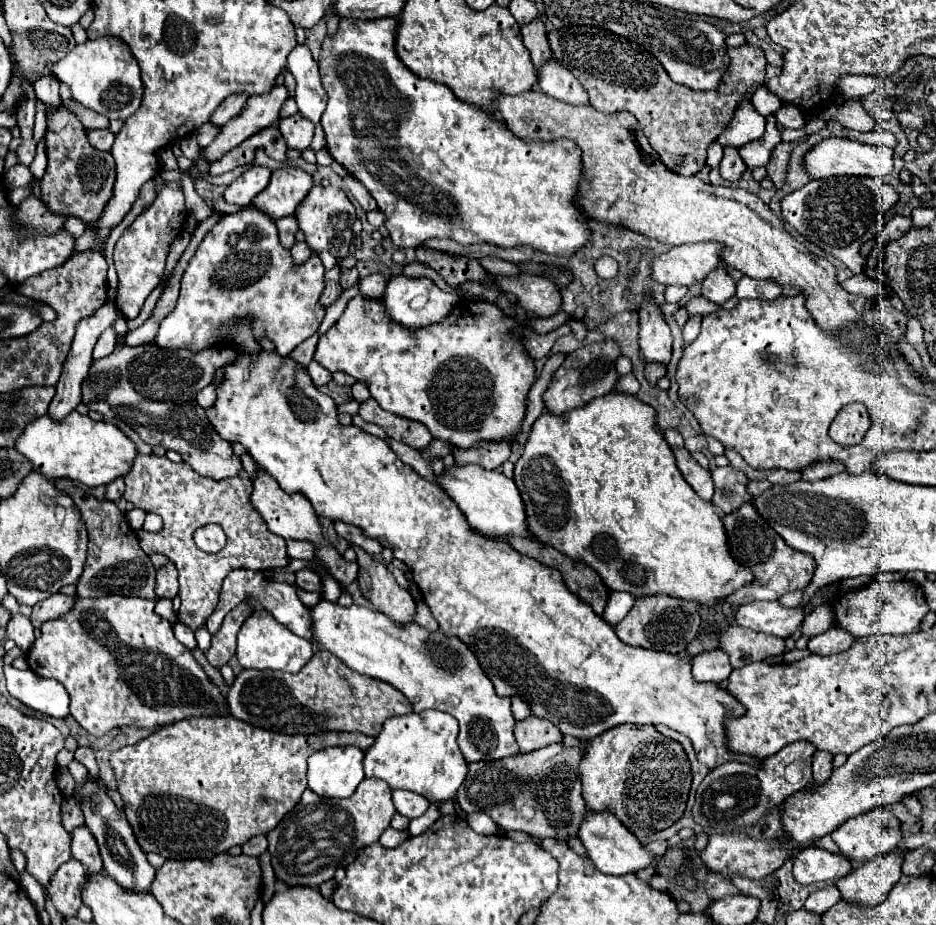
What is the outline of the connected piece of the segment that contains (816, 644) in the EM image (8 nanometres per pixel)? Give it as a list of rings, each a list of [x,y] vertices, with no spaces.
[[[829,628],[827,632],[819,634],[819,636],[813,636],[809,640],[809,650],[813,654],[821,654],[821,656],[829,656],[829,654],[837,654],[837,652],[843,652],[847,650],[851,644],[855,642],[853,636],[849,636],[849,632],[843,632],[843,628]]]

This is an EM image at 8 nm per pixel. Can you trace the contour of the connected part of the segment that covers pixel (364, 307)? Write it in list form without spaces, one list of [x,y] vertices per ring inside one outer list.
[[[355,296],[345,312],[341,314],[341,318],[319,338],[317,344],[317,352],[315,352],[315,360],[327,368],[329,372],[345,372],[349,376],[353,376],[357,382],[367,384],[367,388],[371,390],[371,398],[375,398],[379,402],[379,406],[387,412],[423,422],[431,434],[439,440],[445,440],[453,446],[461,446],[461,448],[469,448],[475,446],[477,440],[505,440],[505,438],[515,438],[521,432],[521,422],[525,418],[525,404],[527,404],[527,392],[531,390],[533,382],[535,382],[535,364],[533,358],[527,354],[525,346],[519,342],[515,328],[521,326],[521,322],[517,322],[511,316],[505,316],[497,306],[493,306],[491,302],[459,302],[455,304],[455,308],[445,316],[445,320],[439,320],[437,324],[429,326],[429,328],[417,328],[417,330],[409,330],[409,328],[401,328],[401,324],[393,322],[385,310],[385,304],[381,298],[363,298],[363,296]]]

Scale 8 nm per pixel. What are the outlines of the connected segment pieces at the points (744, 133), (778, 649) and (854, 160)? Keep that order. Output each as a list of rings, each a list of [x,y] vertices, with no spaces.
[[[743,102],[731,124],[725,128],[725,132],[717,138],[717,142],[733,148],[741,148],[753,140],[761,140],[761,134],[765,134],[765,118],[759,116],[751,102]]]
[[[729,626],[725,632],[721,632],[721,650],[729,654],[733,668],[743,668],[745,664],[783,654],[785,640],[781,640],[779,636],[769,636],[765,632]]]
[[[827,138],[805,156],[805,168],[811,178],[829,178],[829,176],[885,178],[893,172],[893,148],[879,144],[863,144],[849,138]]]

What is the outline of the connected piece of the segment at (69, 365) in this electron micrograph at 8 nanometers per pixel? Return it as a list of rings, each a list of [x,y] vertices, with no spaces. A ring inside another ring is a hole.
[[[107,302],[105,306],[101,306],[99,310],[93,312],[93,316],[81,320],[81,324],[77,324],[77,332],[73,336],[73,342],[71,342],[71,350],[69,350],[69,356],[65,360],[65,368],[61,372],[61,378],[57,382],[57,394],[49,406],[49,416],[53,416],[53,420],[63,420],[67,414],[71,414],[77,404],[81,402],[81,380],[87,376],[87,370],[93,362],[91,358],[91,352],[93,352],[93,346],[97,342],[97,338],[103,334],[103,330],[107,330],[115,320],[119,318],[119,312],[117,312],[117,306],[113,302]]]

